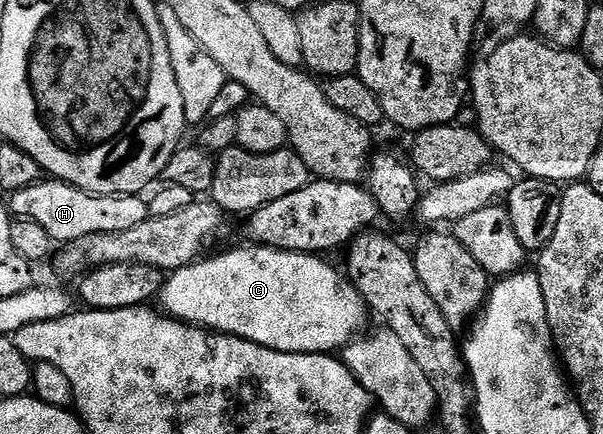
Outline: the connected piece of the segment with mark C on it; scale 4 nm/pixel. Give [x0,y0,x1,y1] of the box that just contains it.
[160,244,368,354]

